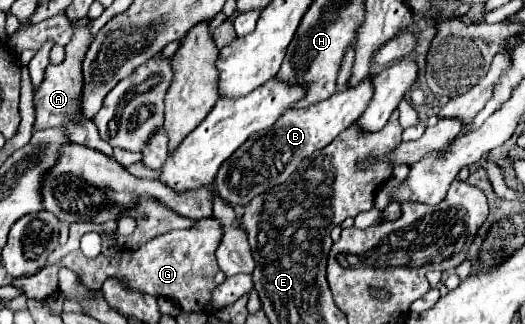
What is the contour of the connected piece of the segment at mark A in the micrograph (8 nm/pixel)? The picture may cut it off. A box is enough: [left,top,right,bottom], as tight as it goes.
[34,18,112,156]

